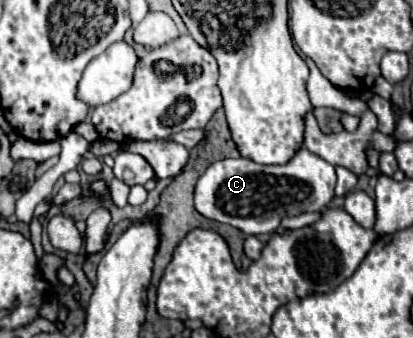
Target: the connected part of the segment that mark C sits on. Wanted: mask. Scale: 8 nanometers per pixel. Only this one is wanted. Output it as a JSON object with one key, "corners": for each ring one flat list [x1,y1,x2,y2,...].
{"corners":[[300,147,284,165,260,165,246,157,214,161,196,183,196,209,200,215,238,227,246,235,276,233,284,217,320,211,334,199,336,171,322,157]]}

